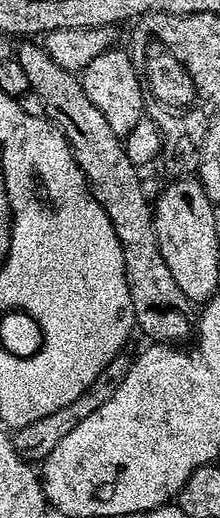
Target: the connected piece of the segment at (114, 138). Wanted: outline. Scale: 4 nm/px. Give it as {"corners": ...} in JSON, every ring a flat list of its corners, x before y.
{"corners":[[23,42,17,48,17,58,21,62,21,66,25,69,25,74,29,77,29,86,31,87,30,95,32,97,36,96,39,99,39,104,43,109,41,109,42,115,46,119,50,120,52,124,58,128,60,134,67,139,68,144,71,145,71,153,75,156,75,161,77,166,81,166,81,170,85,174,88,184,91,185,91,193,95,196,95,200,101,206,101,210,105,210,105,214,109,218,109,222,113,226,113,230,117,234,119,239,119,245,123,251,123,265,125,266,125,282,129,286,129,294,131,295,131,301,133,302,133,314,135,315,135,322,138,331,143,331,145,335,148,336,148,341,151,342,162,342,165,344,178,345,180,342,187,342,183,340,192,339,193,336,193,316,191,320,191,308,193,308,192,301,187,299,185,294,181,294,181,286,177,286,177,281,173,279,173,274,169,271,169,266,165,262,165,257,161,255,161,246,157,246,157,230,155,229,155,218,153,215,153,204,149,199,147,201,147,196,143,193,143,184,139,181,140,169,133,162,129,162,129,154,127,153,124,141,117,135,113,134,113,130,109,127,109,122,105,122,104,116,101,114,101,110,97,110,97,106,93,106,93,102,89,102,89,94,85,94,83,89,83,81,78,75,69,70,65,70,65,66,57,66,57,62,53,62,53,58,49,58,49,54,43,49,42,43,39,42]]}

